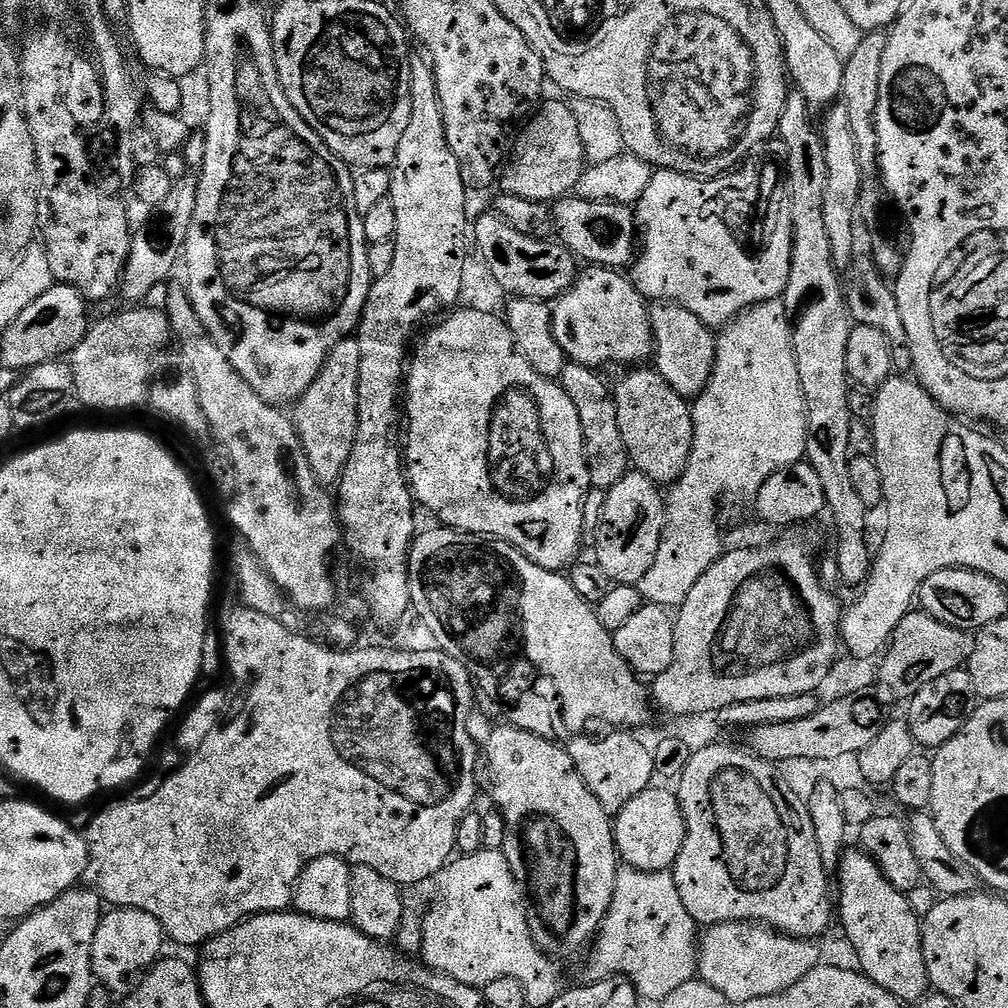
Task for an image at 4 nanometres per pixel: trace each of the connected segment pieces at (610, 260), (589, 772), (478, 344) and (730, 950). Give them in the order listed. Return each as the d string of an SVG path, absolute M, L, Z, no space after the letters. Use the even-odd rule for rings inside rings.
M563 198L552 208L554 232L559 243L568 248L577 261L588 266L624 270L633 263L632 232L634 236L634 212L627 204Z
M612 730L609 736L600 736L591 740L591 735L574 736L567 741L566 747L582 782L602 802L609 814L621 812L622 809L638 794L653 787L657 775L653 749L639 740L639 735L628 730Z
M461 307L445 315L440 322L437 328L429 327L423 333L424 341L422 336L415 345L414 359L406 372L406 443L403 445L402 455L415 503L420 506L425 504L440 519L437 521L443 527L468 532L472 536L504 540L507 544L513 544L523 556L551 572L563 573L571 569L577 563L576 555L584 540L584 499L587 498L592 483L588 473L588 459L584 453L582 422L578 418L578 410L574 410L574 402L570 402L570 394L566 394L566 390L555 379L538 374L538 370L534 370L534 366L530 366L530 362L522 358L522 354L516 349L512 332L499 315Z
M759 922L713 924L703 929L700 946L699 979L714 986L734 1006L743 1006L754 998L777 996L794 982L802 982L810 970L821 963L822 956L811 940L786 936Z

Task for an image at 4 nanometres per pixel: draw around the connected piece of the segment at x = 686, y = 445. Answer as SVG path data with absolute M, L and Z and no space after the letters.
M640 366L625 372L628 373L614 384L614 395L618 410L618 430L622 430L622 442L626 442L631 467L650 478L657 486L671 486L686 470L694 442L694 422L689 401L677 394L674 386L670 386L670 382L666 382L666 378L662 378L651 367Z

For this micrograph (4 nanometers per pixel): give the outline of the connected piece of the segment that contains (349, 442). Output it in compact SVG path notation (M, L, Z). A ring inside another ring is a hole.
M355 338L338 342L310 390L296 401L294 411L296 432L316 479L325 486L335 485L344 475L358 430L358 342Z

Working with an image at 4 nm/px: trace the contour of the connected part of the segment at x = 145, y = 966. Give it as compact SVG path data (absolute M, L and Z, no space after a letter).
M112 908L100 917L98 934L94 934L92 947L92 975L100 980L109 993L117 992L120 998L126 998L138 986L142 986L152 965L161 959L160 952L166 945L164 928L150 914L133 908Z

